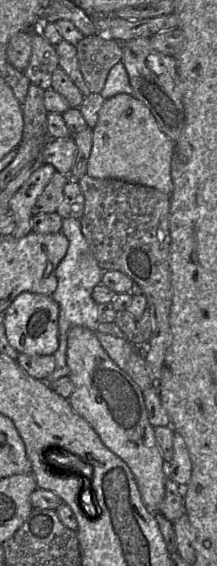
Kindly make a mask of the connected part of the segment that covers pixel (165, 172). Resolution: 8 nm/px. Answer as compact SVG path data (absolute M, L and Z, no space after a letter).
M125 93L105 100L92 132L86 175L149 186L167 195L172 193L170 171L176 142L162 132L151 111L141 101Z

